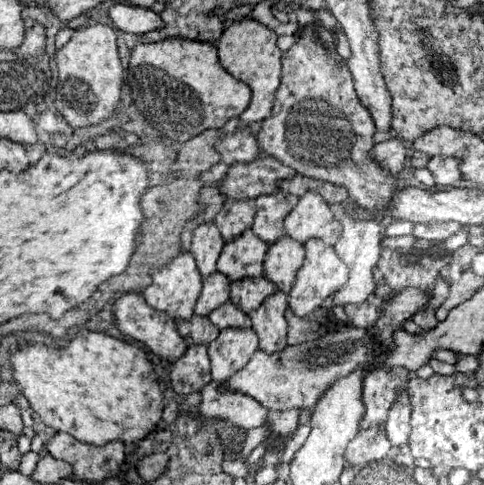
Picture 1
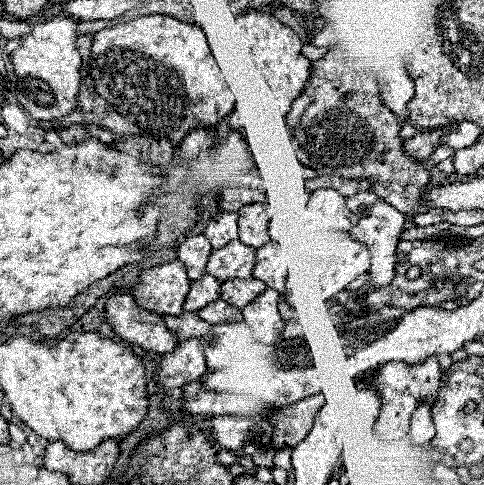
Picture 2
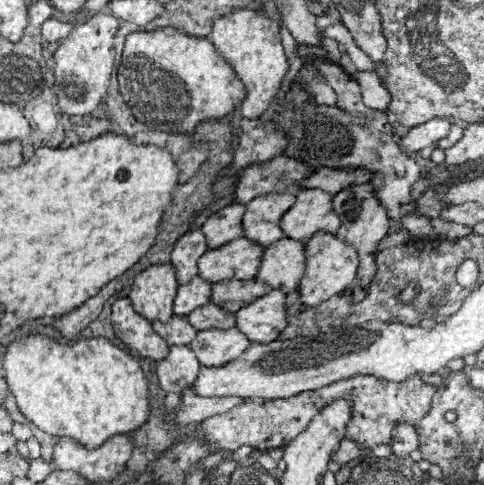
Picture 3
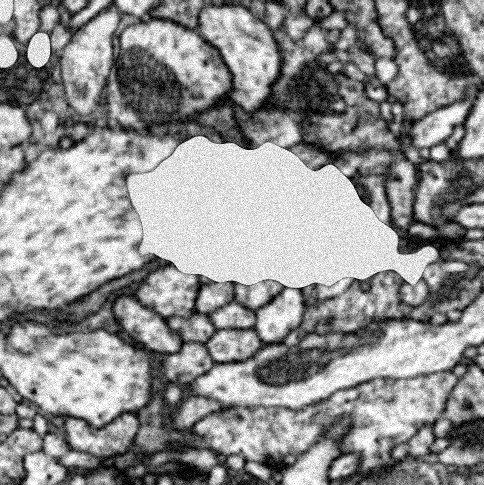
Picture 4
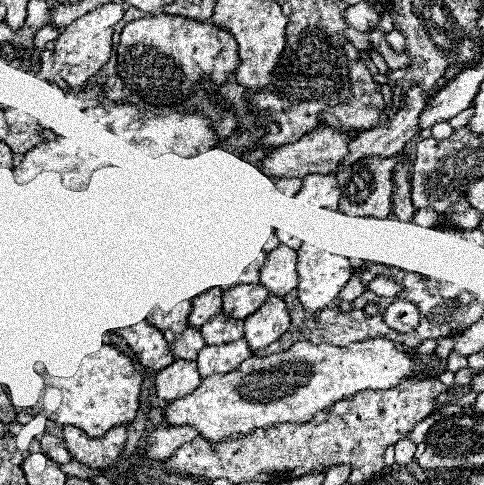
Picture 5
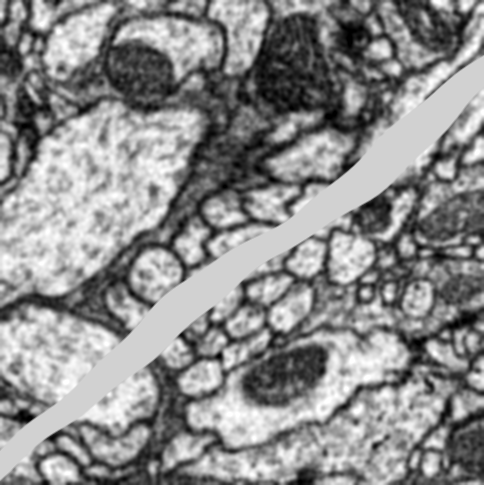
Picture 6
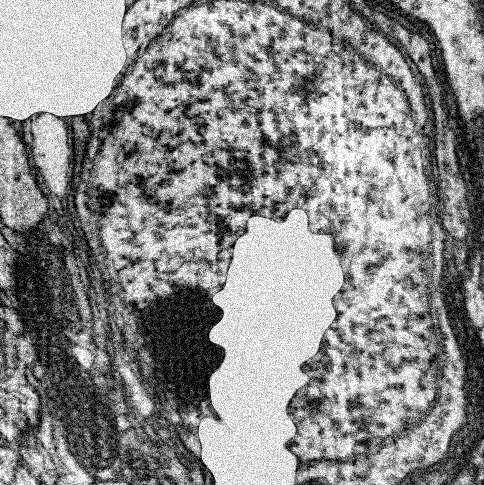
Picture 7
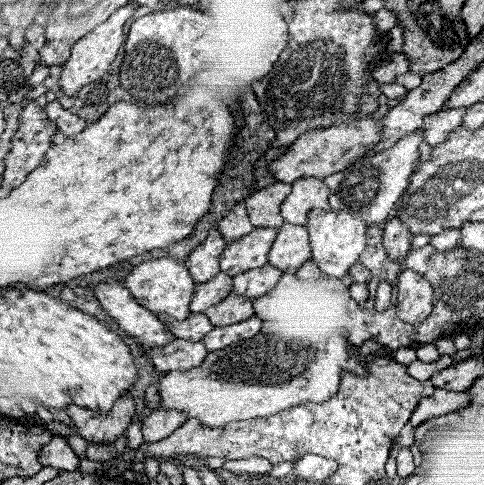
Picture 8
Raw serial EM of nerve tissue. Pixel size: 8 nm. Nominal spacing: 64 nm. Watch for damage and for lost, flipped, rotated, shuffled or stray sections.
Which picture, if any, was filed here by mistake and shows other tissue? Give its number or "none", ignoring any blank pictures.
7

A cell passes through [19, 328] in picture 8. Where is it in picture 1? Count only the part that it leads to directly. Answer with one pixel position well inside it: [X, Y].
[101, 389]

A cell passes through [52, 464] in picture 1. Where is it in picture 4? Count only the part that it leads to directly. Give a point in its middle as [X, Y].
[75, 460]

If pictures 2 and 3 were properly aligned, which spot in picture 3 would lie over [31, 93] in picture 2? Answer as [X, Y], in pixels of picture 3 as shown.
[66, 92]

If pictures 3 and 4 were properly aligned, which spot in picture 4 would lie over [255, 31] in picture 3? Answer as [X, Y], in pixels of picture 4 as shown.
[244, 33]

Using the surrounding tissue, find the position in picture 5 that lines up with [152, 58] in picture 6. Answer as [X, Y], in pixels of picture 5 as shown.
[158, 56]

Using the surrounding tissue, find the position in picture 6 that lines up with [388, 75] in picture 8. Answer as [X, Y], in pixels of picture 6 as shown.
[372, 60]

